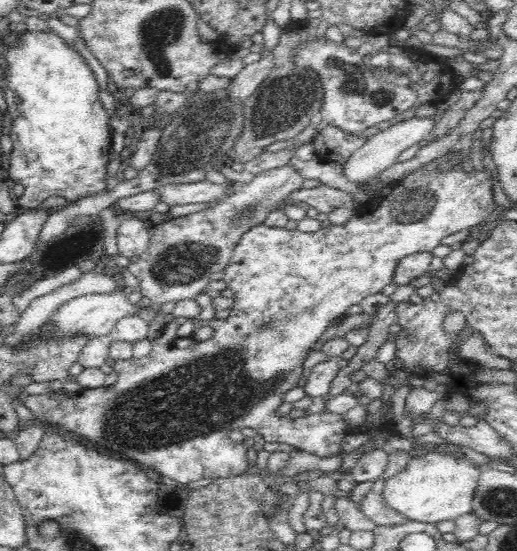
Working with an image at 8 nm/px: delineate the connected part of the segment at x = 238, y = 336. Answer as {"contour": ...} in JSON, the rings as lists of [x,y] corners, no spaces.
{"contour":[[[431,161],[428,165],[425,165],[422,169],[419,169],[416,173],[409,175],[406,179],[403,179],[400,183],[395,183],[389,187],[385,187],[381,194],[367,200],[362,205],[362,210],[359,210],[354,216],[351,222],[347,222],[347,226],[332,226],[324,225],[320,230],[317,230],[315,234],[307,234],[307,232],[300,232],[298,230],[286,230],[286,228],[269,228],[267,226],[255,226],[251,228],[251,231],[247,232],[243,236],[243,240],[239,242],[235,252],[233,252],[233,258],[227,269],[224,271],[224,281],[227,284],[227,289],[233,291],[234,303],[230,308],[230,315],[223,321],[213,320],[207,323],[213,328],[213,337],[205,342],[198,342],[193,334],[182,342],[178,337],[178,330],[180,324],[184,321],[181,317],[175,317],[164,326],[162,333],[157,337],[157,340],[151,342],[153,348],[148,356],[143,358],[127,359],[115,361],[112,365],[112,370],[115,379],[111,384],[96,388],[96,389],[78,389],[76,392],[66,392],[63,389],[57,392],[47,393],[46,395],[25,395],[21,401],[23,406],[27,407],[35,420],[41,421],[45,425],[45,430],[55,429],[61,433],[67,433],[72,438],[81,440],[81,442],[93,447],[103,453],[104,455],[111,456],[111,458],[123,458],[123,460],[133,460],[137,464],[145,464],[147,468],[155,470],[157,474],[165,476],[165,478],[171,478],[171,480],[177,480],[179,484],[185,484],[187,486],[191,482],[201,480],[202,478],[231,478],[243,474],[251,465],[251,451],[244,445],[231,441],[229,438],[229,432],[231,430],[241,430],[243,428],[253,428],[257,430],[265,442],[278,442],[279,444],[289,444],[289,446],[295,446],[295,448],[309,452],[309,454],[316,454],[321,458],[329,458],[339,453],[339,450],[343,447],[344,438],[349,434],[348,421],[344,415],[312,415],[305,417],[292,418],[290,416],[283,416],[279,412],[280,406],[284,403],[285,394],[289,392],[295,386],[298,386],[299,380],[303,376],[303,363],[307,360],[308,356],[315,348],[317,342],[321,339],[321,336],[328,330],[330,326],[333,326],[335,320],[339,316],[347,315],[351,306],[361,304],[362,300],[365,300],[367,296],[379,294],[393,284],[393,278],[397,272],[397,266],[401,264],[401,260],[405,260],[407,256],[420,254],[421,252],[433,252],[437,246],[442,245],[442,240],[445,237],[451,236],[460,232],[461,230],[475,228],[482,222],[485,222],[488,216],[497,207],[493,198],[494,195],[491,191],[491,177],[489,172],[485,171],[481,173],[475,169],[475,173],[468,174],[464,169],[457,169],[444,175],[437,173],[437,163]]]}

